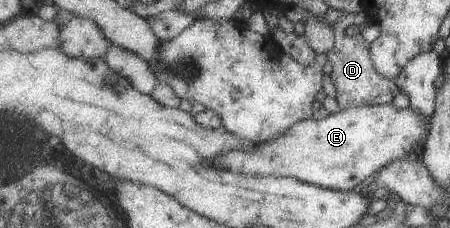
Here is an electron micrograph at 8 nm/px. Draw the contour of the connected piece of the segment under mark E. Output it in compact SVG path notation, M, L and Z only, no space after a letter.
M392 104L351 106L323 119L304 119L278 138L259 142L252 148L233 150L214 159L217 168L238 174L295 178L332 190L352 190L365 177L391 162L405 159L413 150L424 149L431 122L409 107L395 109Z

